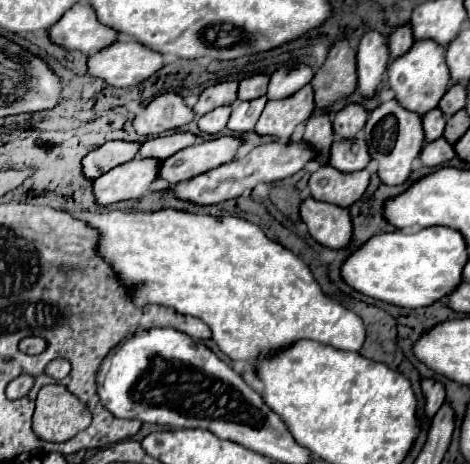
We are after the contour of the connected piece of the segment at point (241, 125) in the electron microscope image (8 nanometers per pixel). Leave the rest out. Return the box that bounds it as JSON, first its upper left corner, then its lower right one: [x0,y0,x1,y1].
[228,98,268,132]

